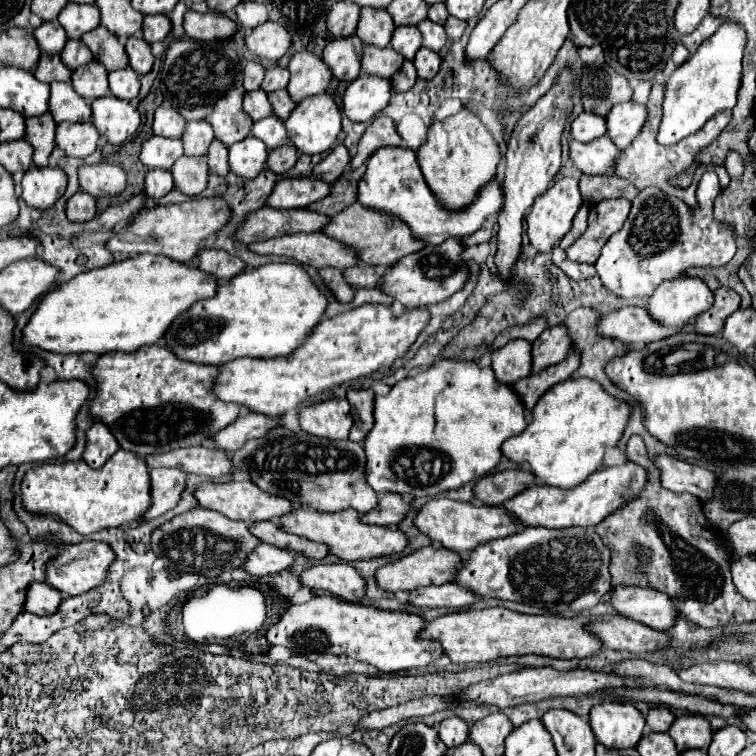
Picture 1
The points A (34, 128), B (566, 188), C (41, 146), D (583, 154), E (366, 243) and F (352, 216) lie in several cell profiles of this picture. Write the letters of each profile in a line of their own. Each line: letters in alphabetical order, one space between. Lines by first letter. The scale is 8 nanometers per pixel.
A C
B
D
E F

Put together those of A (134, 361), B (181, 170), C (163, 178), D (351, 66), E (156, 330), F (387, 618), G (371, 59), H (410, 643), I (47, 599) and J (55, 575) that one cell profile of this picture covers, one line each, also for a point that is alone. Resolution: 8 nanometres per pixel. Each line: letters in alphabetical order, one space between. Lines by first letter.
A
B
C
D
E
F H
G
I
J

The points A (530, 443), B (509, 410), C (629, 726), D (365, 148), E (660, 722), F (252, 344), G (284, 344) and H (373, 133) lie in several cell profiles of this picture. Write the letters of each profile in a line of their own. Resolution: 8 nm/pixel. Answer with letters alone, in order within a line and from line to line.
A
B
C
D H
E
F G

